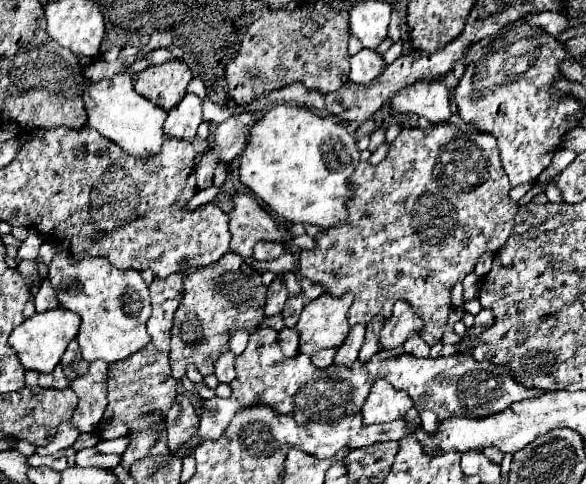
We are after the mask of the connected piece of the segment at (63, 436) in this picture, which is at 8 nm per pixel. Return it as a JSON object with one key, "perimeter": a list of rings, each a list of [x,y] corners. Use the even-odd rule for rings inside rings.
{"perimeter":[[[65,423],[65,425],[59,427],[57,435],[53,437],[53,441],[51,441],[49,445],[45,445],[45,447],[39,447],[37,453],[39,453],[39,455],[51,455],[51,453],[55,453],[55,451],[67,449],[67,447],[71,447],[71,445],[77,441],[79,435],[81,435],[81,433],[77,431],[75,425],[67,425],[67,423]]]}

